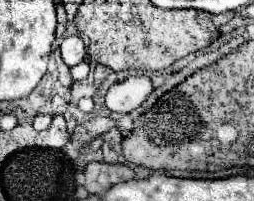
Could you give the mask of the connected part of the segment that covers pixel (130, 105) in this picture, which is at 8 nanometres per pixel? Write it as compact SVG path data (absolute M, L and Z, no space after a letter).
M131 76L109 88L105 104L111 112L127 114L137 110L151 92L153 92L153 82L147 76Z

